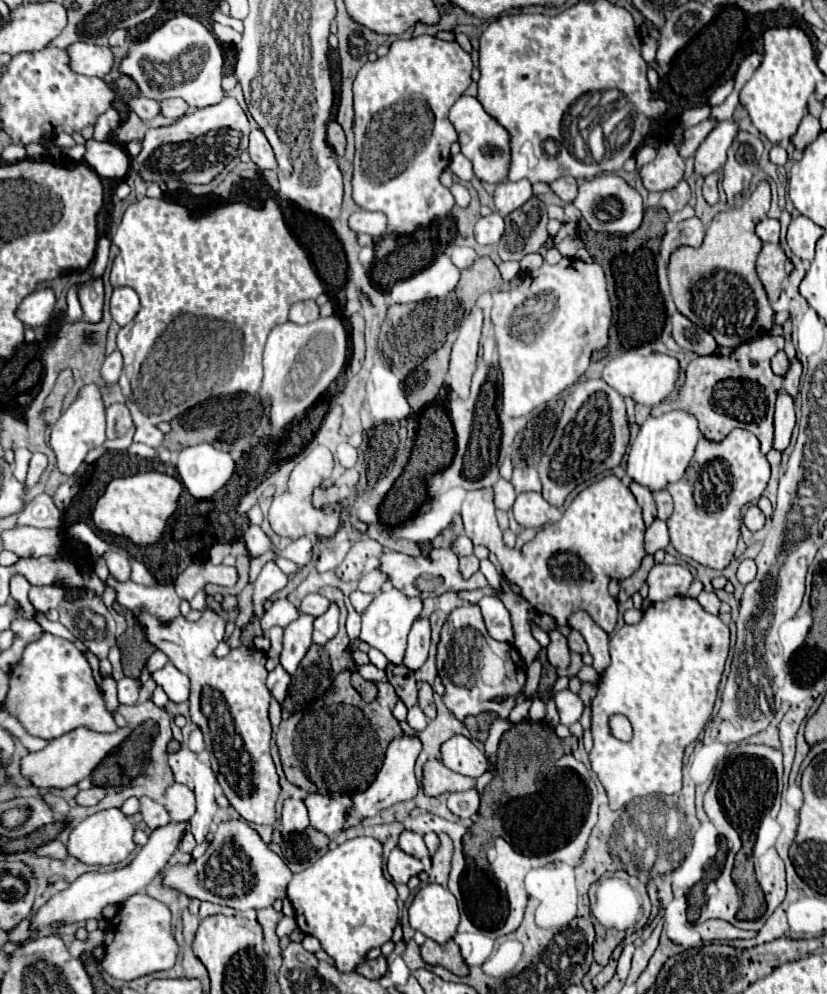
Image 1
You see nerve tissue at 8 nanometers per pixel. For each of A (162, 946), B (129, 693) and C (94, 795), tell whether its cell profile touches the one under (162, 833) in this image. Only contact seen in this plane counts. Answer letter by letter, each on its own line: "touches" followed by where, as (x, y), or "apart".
A: touches (129, 897)
B: apart
C: apart

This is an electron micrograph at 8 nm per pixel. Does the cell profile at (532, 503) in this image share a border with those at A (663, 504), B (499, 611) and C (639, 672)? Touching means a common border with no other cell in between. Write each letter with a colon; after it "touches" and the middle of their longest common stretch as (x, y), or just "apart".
A: apart
B: apart
C: apart

